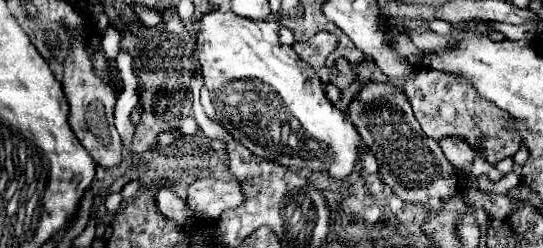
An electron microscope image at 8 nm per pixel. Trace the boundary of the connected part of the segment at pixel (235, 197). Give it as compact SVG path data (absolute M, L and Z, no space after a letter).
M215 178L197 180L187 188L187 204L199 218L217 218L229 208L237 208L245 202L245 194L237 182L225 182Z

